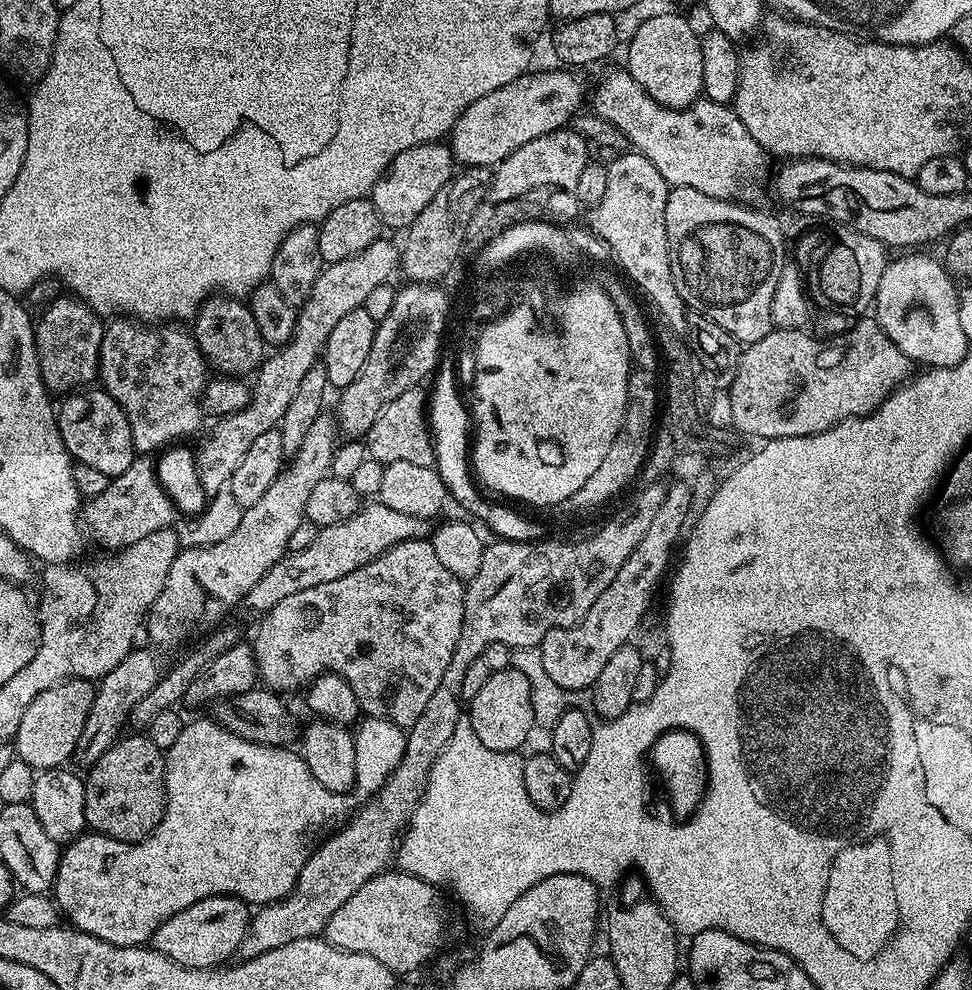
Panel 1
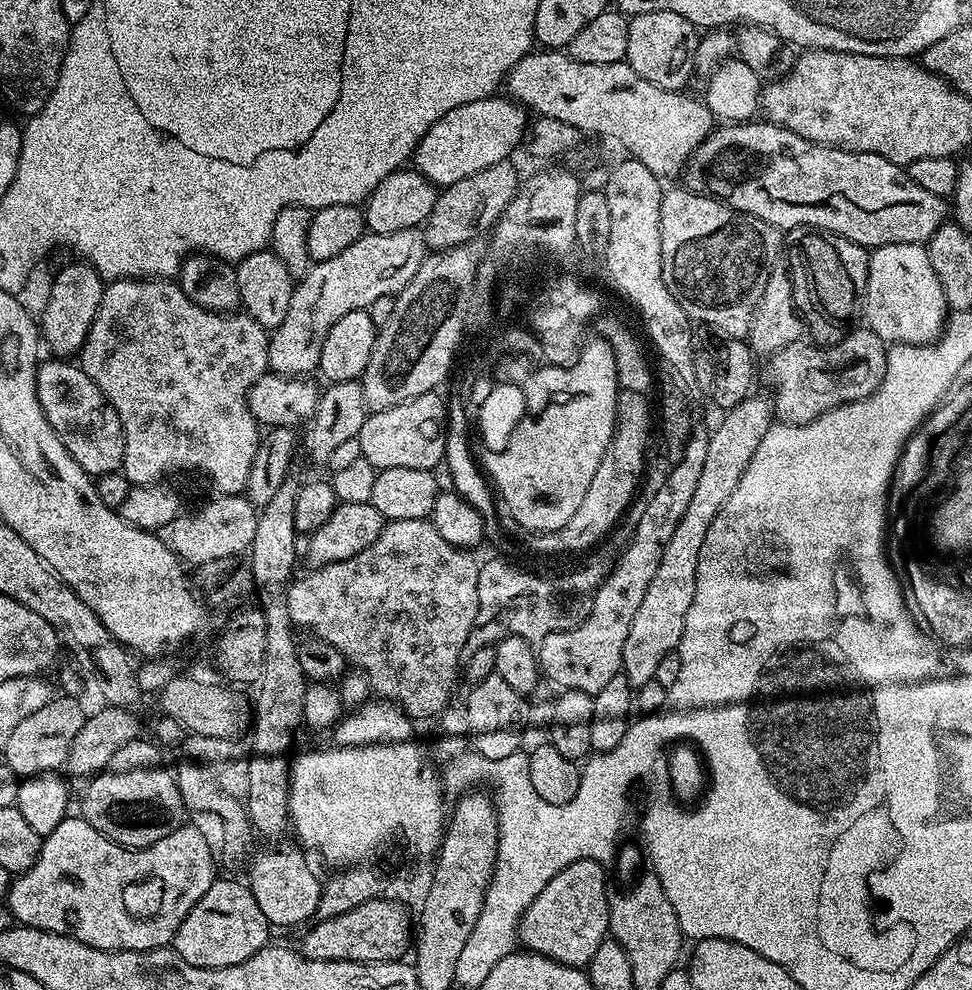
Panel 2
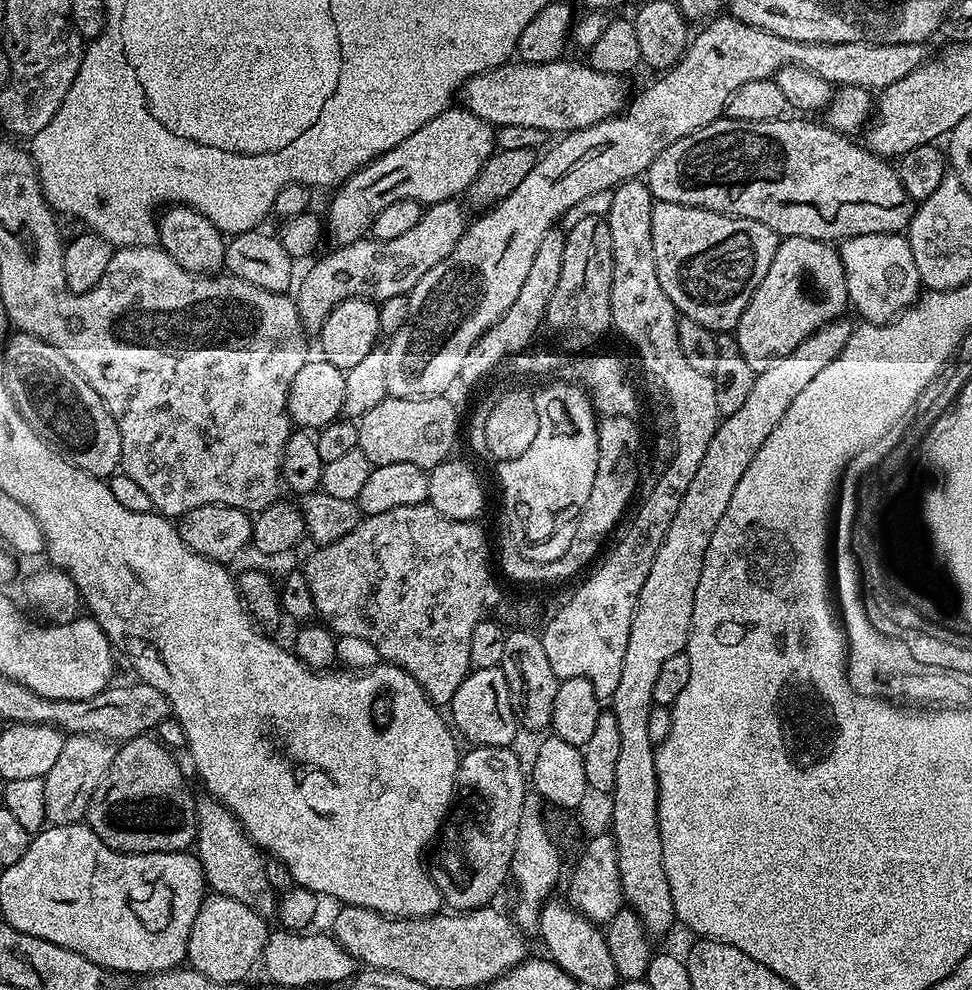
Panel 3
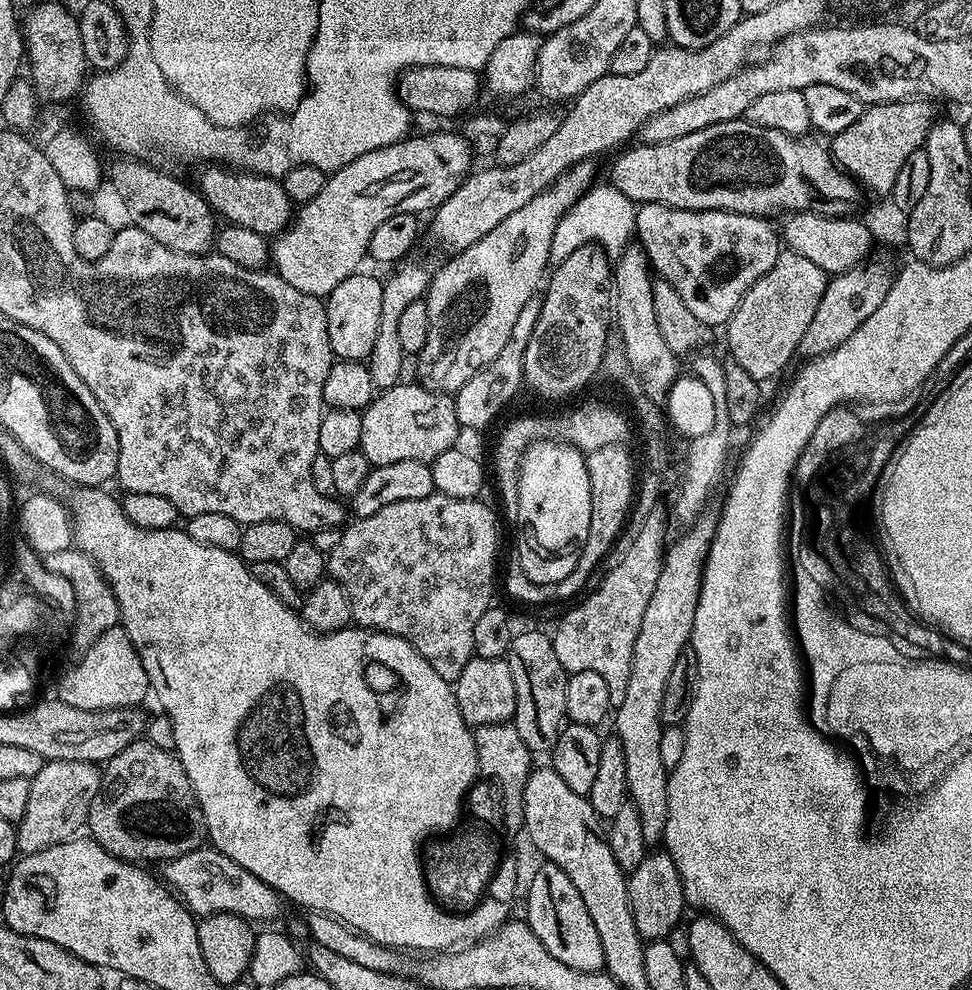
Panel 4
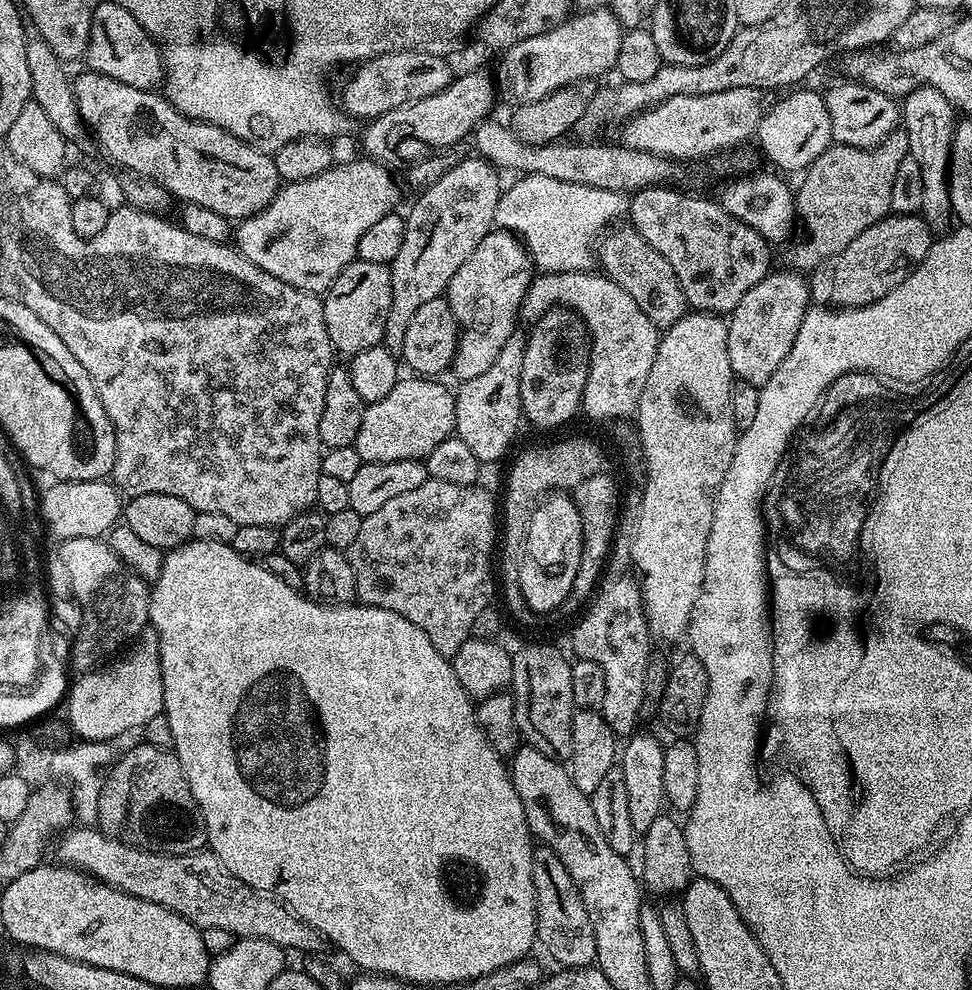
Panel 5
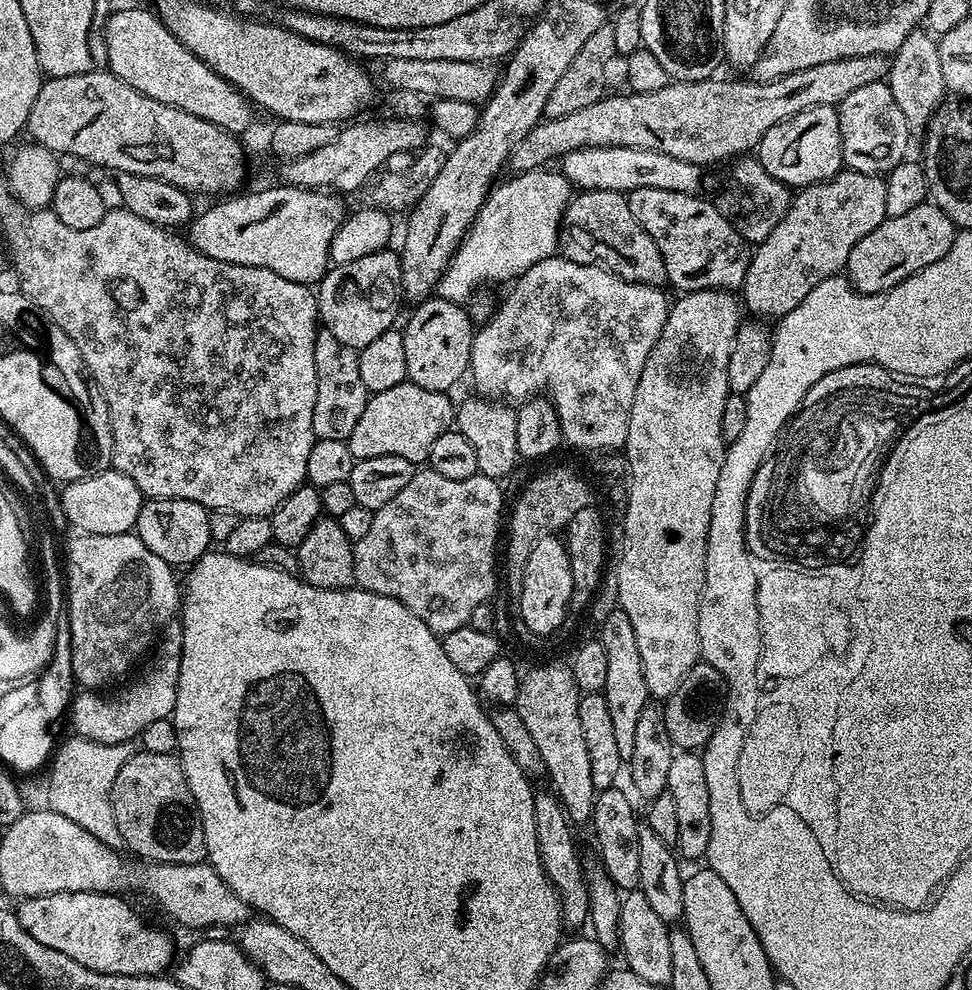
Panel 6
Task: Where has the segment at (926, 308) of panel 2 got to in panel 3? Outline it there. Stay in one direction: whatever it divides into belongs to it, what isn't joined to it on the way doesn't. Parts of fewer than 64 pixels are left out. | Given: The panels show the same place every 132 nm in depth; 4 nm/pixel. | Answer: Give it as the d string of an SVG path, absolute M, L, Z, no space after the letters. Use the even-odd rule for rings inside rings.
M898 232L886 234L862 234L854 238L839 241L838 251L840 261L844 264L846 274L846 290L851 307L872 326L883 326L905 308L912 307L922 295L922 285L918 266L914 266L914 253L910 251L910 242L907 235Z

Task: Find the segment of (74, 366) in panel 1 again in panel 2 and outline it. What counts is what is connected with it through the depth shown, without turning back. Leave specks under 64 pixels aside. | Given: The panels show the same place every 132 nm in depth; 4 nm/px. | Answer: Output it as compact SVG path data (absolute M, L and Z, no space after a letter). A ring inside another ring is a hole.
M87 262L68 264L52 280L52 289L48 292L48 301L44 304L44 313L38 316L38 327L45 345L52 347L51 355L56 358L72 358L79 353L86 342L90 326L100 309L104 297L106 281L96 273L96 269Z

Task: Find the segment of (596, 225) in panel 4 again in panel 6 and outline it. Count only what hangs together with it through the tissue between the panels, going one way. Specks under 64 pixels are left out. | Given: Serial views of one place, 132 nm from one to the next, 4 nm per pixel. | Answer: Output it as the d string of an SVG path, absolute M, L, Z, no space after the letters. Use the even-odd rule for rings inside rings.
M537 170L534 172L521 172L509 175L509 180L497 183L489 192L482 210L478 210L476 220L469 228L464 241L450 258L442 278L436 283L435 295L442 300L449 300L455 304L464 304L471 301L474 293L481 286L486 286L490 280L508 280L514 282L530 266L538 266L546 258L557 255L560 243L560 225L568 203L574 195L574 185L564 177L559 170Z

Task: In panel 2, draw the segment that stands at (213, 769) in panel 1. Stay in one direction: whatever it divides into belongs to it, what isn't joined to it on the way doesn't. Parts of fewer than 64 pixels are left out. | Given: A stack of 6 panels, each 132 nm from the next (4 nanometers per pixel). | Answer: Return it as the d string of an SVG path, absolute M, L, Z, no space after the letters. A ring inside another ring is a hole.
M83 818L72 819L64 819L49 836L43 837L40 853L32 869L11 881L6 893L6 903L9 910L12 911L13 921L19 922L26 928L41 928L47 932L69 936L78 942L86 942L86 946L94 946L98 950L149 952L155 948L169 947L176 936L178 926L182 926L182 918L186 918L186 914L190 914L190 910L198 902L198 898L202 898L206 894L206 890L210 890L210 886L218 879L218 872L216 872L218 860L212 851L212 847L206 842L206 838L202 838L202 834L197 828L181 826L148 848L123 848L113 840L107 840L101 832L94 830L94 826L90 826ZM299 847L296 848L264 852L252 864L252 893L254 898L258 898L258 906L262 906L262 914L266 914L269 925L275 927L276 924L280 928L292 928L295 924L307 925L316 916L316 907L320 905L321 881L316 881L307 858L303 856L305 853Z

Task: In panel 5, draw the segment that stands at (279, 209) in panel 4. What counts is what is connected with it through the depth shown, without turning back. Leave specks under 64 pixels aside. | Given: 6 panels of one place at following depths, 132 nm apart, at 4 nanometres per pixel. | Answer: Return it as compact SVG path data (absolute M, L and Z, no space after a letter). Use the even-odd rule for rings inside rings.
M84 70L77 80L75 78L72 90L80 118L89 133L96 132L101 150L114 163L129 168L129 173L156 181L168 191L169 197L176 199L177 196L180 202L206 206L206 210L215 210L230 222L239 222L261 212L282 187L278 166L269 153L242 142L242 138L206 120L191 120L155 91L126 86L126 82L114 82L114 78L106 78L91 70Z

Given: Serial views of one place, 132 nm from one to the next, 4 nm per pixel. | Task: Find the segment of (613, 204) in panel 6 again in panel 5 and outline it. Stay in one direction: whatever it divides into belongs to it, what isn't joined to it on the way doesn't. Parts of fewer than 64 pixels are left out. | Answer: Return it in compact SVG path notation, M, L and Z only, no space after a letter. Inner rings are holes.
M620 226L609 227L598 240L598 264L601 264L603 275L618 282L618 286L622 286L622 290L642 306L642 314L654 322L656 329L674 326L674 322L690 310L686 294L678 282L678 274L674 274L674 266L670 266L670 262L666 262L666 258L662 258L662 254L658 254L658 250L654 250L654 246L650 246L636 228L616 227Z

